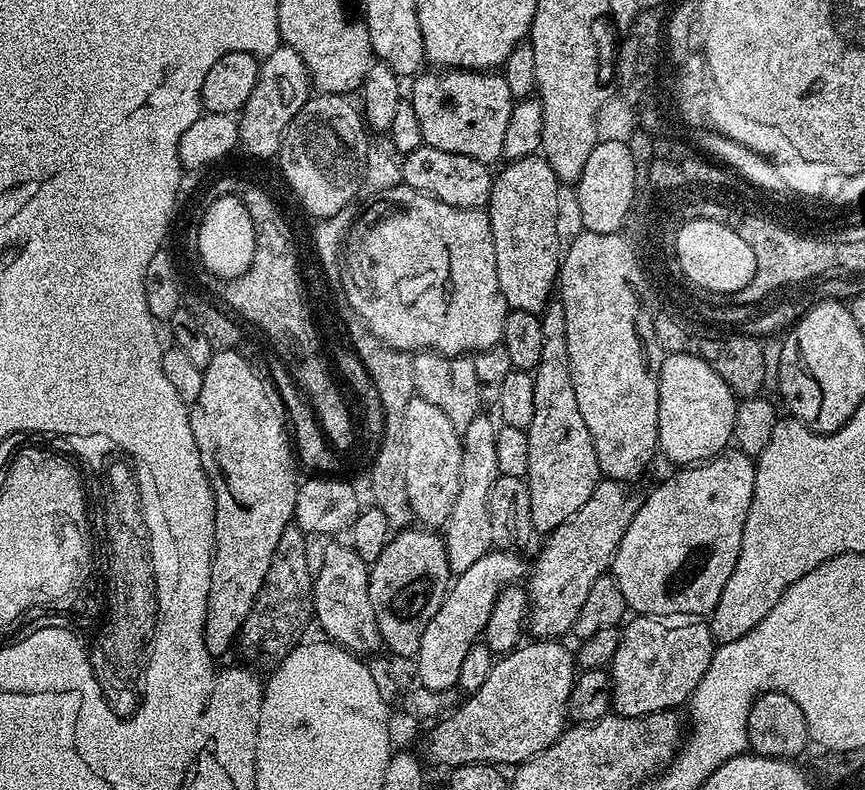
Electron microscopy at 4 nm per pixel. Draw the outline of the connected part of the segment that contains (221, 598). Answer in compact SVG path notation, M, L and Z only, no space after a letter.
M236 350L213 351L212 361L205 366L202 390L198 398L191 401L188 414L188 430L194 434L198 463L204 468L206 479L212 487L212 502L216 522L216 541L212 547L212 569L210 570L210 594L204 619L204 641L206 650L213 658L220 658L233 651L237 643L242 622L262 590L266 570L270 570L270 558L278 548L282 530L293 523L296 515L296 468L294 444L286 427L286 416L277 397L264 385L264 380L252 369L252 364Z

